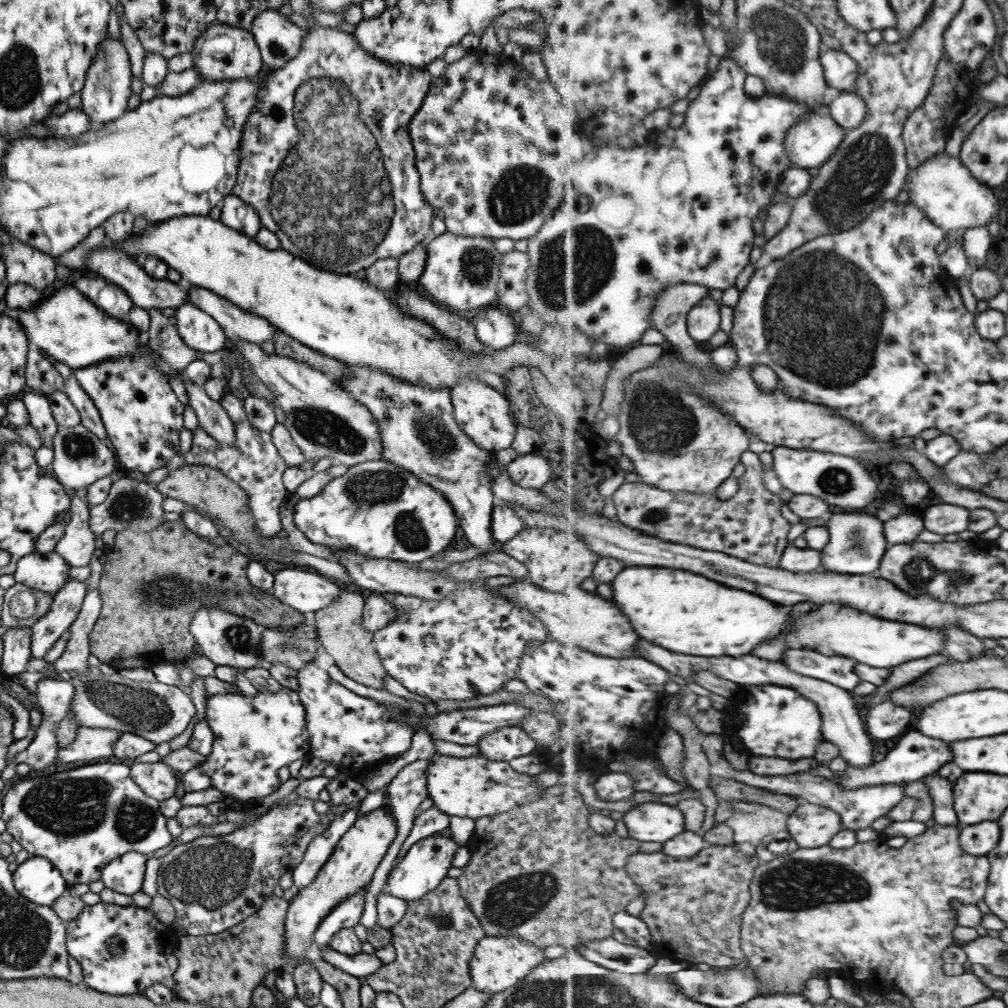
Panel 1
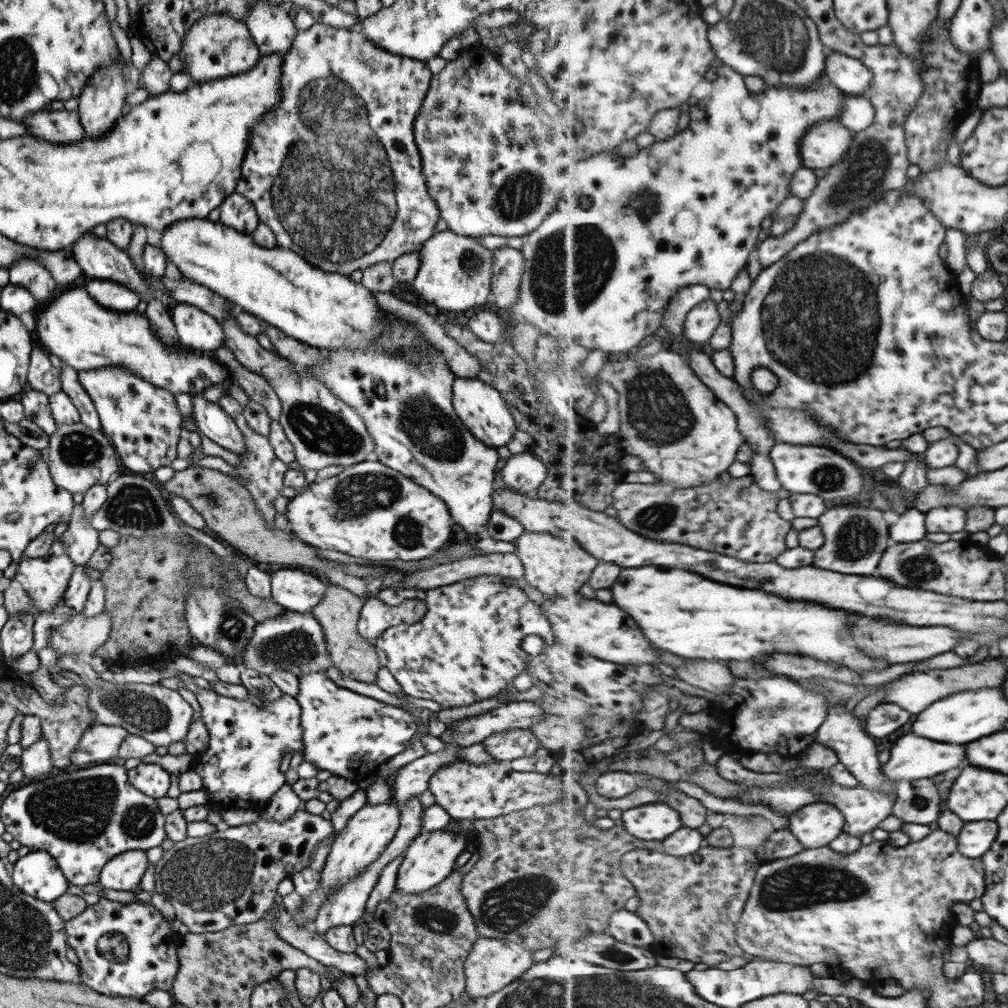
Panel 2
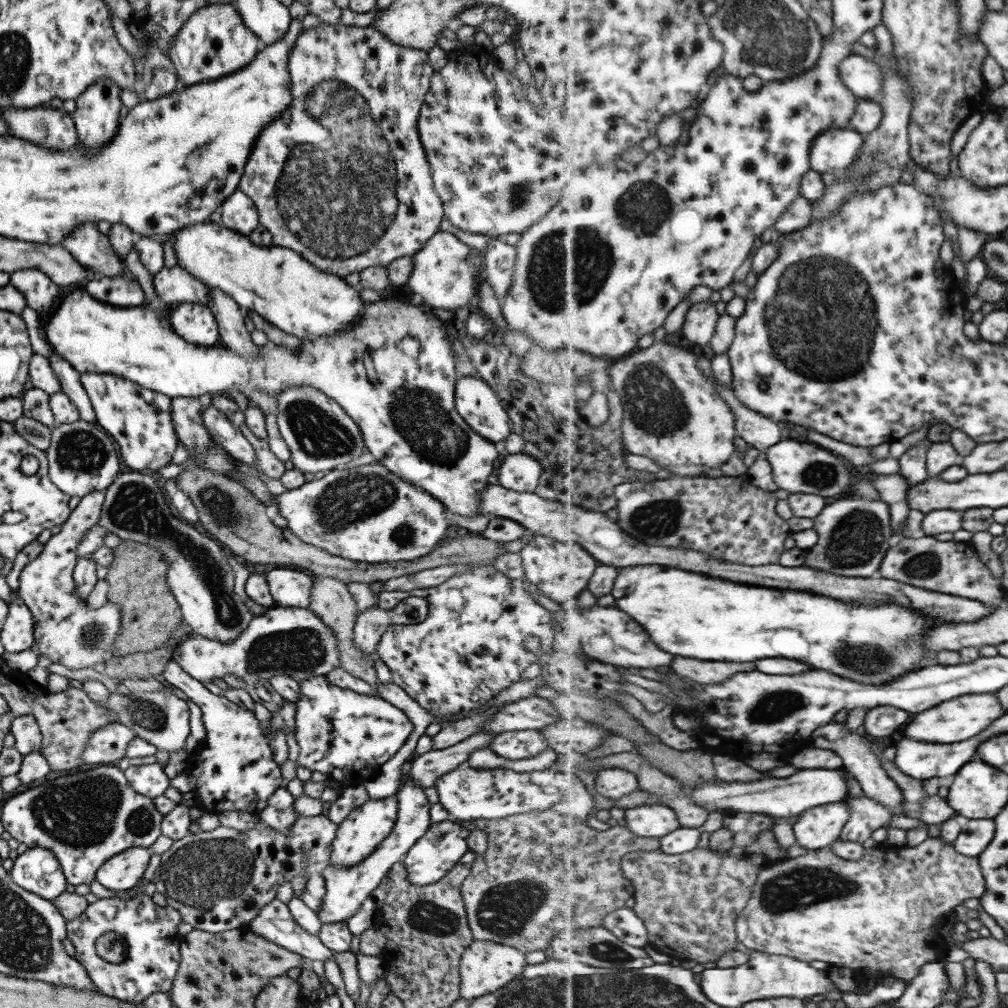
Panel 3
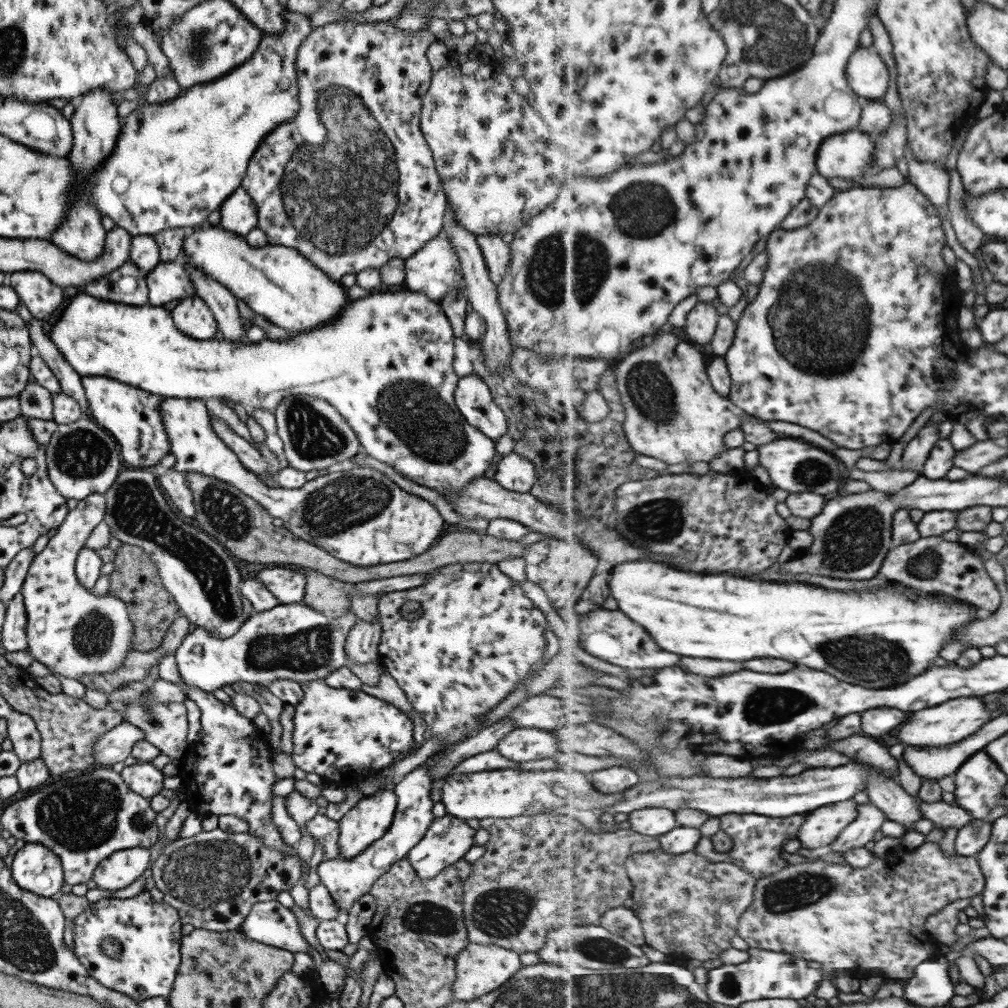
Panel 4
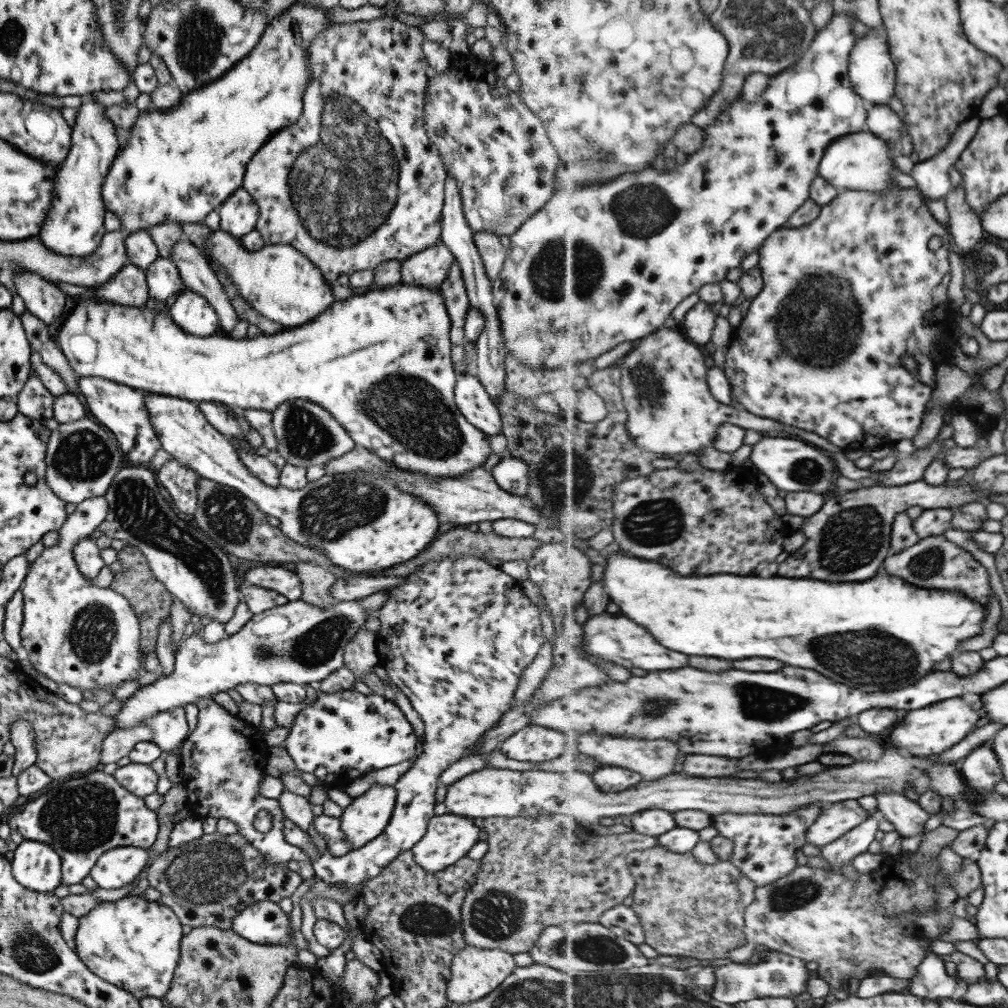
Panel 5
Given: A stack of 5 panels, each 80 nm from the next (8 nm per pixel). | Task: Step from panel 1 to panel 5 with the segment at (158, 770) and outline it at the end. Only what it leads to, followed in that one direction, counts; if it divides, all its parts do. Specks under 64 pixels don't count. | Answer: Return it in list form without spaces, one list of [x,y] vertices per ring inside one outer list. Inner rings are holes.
[[[128,763],[117,767],[112,777],[131,794],[143,798],[156,792],[156,784],[159,776],[151,770],[147,764]]]

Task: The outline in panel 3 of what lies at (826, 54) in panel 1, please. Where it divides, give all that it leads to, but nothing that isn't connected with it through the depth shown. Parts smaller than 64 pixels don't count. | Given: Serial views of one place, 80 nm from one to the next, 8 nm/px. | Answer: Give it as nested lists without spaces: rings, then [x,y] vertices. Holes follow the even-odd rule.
[[[851,55],[840,66],[845,86],[861,100],[874,100],[881,95],[884,74],[881,65],[861,55]]]

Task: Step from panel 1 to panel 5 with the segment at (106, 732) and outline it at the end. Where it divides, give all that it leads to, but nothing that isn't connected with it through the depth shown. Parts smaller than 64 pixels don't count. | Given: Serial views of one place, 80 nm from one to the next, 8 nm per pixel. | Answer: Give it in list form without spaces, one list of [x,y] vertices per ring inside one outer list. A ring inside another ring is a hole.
[[[145,725],[111,730],[101,741],[98,767],[116,762],[119,758],[127,756],[134,744],[151,739],[152,732]]]

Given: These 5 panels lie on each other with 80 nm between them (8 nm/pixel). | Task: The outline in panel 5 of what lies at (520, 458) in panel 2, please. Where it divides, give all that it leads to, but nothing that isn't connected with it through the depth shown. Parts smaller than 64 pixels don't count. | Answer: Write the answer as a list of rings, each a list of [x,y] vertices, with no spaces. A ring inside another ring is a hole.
[[[506,455],[490,470],[495,484],[509,494],[523,497],[527,488],[526,465],[522,460]]]

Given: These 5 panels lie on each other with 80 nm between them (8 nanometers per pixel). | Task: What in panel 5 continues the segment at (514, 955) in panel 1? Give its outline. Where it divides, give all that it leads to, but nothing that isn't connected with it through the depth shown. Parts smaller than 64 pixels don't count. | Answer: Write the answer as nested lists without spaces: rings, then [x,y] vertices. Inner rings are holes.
[[[465,945],[453,956],[451,961],[450,977],[446,982],[446,997],[448,1002],[453,1004],[472,1003],[489,994],[517,967],[511,957],[512,955],[508,951]]]

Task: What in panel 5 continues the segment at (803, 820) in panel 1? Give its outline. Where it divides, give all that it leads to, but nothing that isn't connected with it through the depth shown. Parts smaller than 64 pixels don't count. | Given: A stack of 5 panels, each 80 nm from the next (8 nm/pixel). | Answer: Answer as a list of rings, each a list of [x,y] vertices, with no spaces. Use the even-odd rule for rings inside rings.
[[[859,799],[833,803],[827,806],[821,816],[817,818],[817,822],[809,827],[807,833],[808,843],[821,848],[828,846],[863,824],[869,818],[869,815],[870,812],[861,804]]]

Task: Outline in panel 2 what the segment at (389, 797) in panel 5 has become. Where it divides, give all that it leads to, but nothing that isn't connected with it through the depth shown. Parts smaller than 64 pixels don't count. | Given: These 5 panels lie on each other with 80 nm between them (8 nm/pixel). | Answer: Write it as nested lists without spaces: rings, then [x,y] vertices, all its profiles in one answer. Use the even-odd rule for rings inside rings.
[[[391,799],[381,804],[365,803],[349,818],[345,826],[337,831],[334,836],[335,840],[329,846],[329,853],[327,853],[322,866],[320,887],[307,898],[302,898],[300,908],[290,913],[298,925],[313,930],[312,922],[324,896],[363,872],[364,868],[385,850],[385,846],[391,842],[391,838],[397,830],[399,824],[398,811],[396,804]]]

